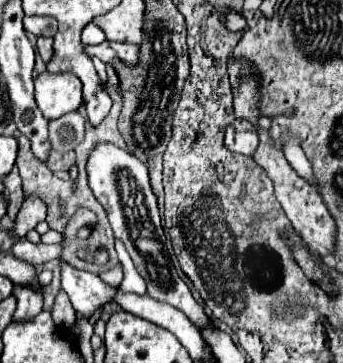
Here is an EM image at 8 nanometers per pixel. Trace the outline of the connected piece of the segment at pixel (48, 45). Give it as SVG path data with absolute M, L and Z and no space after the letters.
M38 37L38 53L40 53L40 57L48 63L50 59L52 59L52 55L54 55L54 49L52 49L52 39L50 37Z

